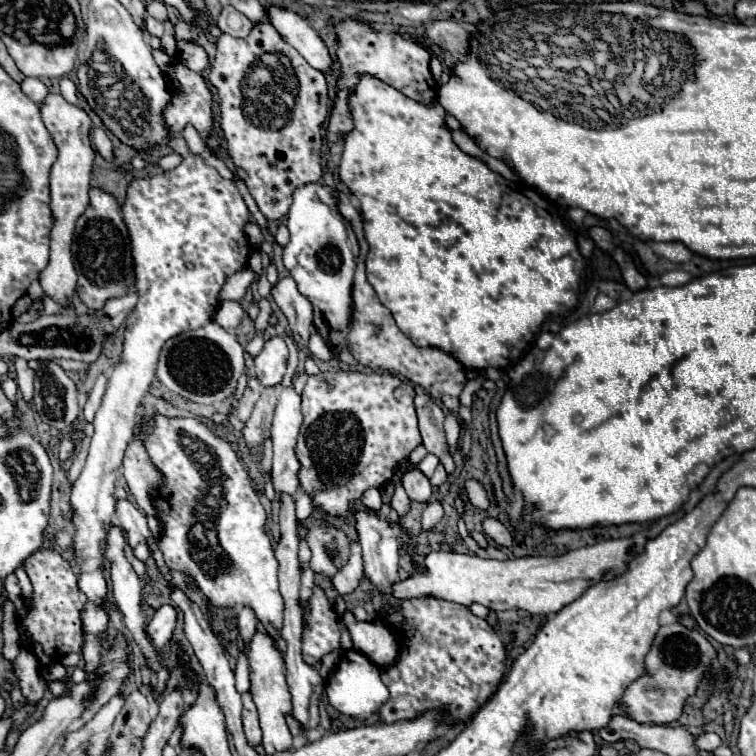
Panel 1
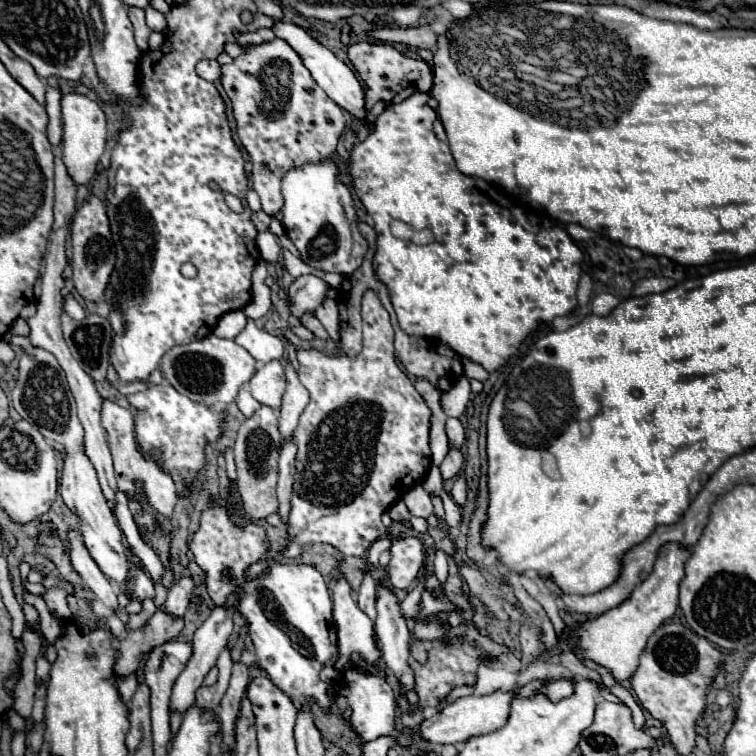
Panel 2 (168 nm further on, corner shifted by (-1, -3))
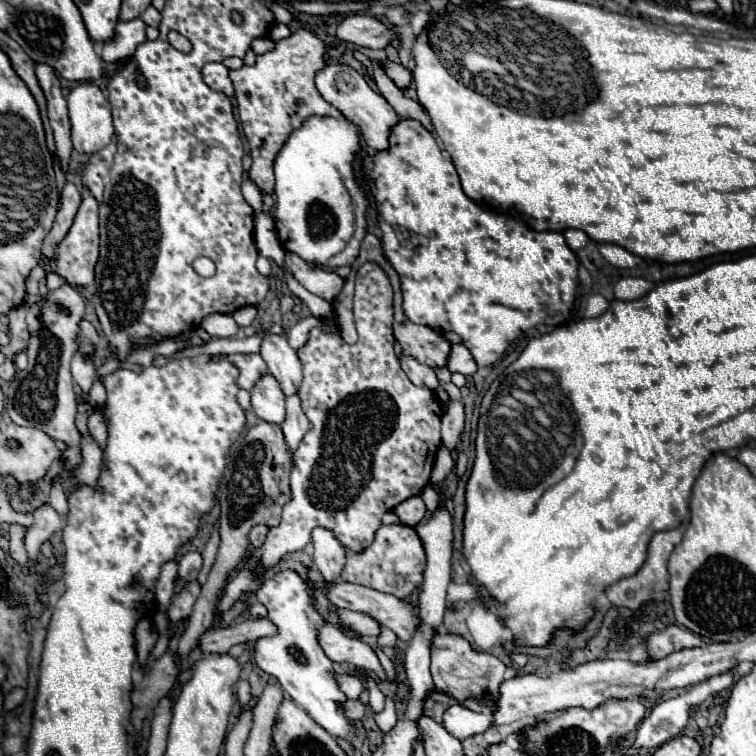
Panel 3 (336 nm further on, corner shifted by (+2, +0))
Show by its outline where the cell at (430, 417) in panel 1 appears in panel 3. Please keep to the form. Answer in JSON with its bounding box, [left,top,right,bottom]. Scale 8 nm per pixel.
[400,355,440,391]

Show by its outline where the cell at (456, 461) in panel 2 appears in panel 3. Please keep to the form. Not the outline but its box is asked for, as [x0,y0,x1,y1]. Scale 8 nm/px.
[442,401,464,449]

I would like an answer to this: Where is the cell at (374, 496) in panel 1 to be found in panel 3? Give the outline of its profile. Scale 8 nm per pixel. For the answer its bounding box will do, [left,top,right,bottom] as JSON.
[342,525,426,599]

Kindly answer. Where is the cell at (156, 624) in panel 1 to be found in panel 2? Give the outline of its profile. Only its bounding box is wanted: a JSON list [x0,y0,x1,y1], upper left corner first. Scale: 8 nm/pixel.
[165,578,193,618]

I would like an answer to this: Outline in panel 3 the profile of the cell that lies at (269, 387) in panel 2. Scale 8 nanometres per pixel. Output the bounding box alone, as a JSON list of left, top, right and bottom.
[252,373,284,423]

